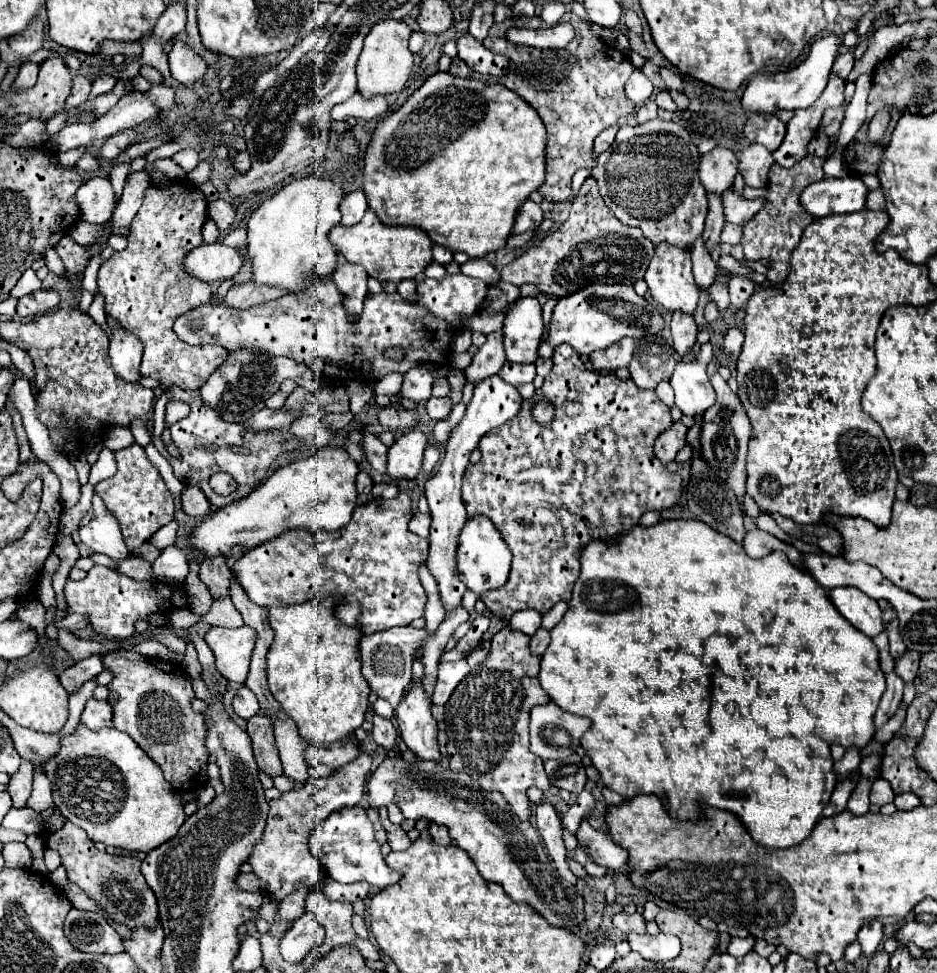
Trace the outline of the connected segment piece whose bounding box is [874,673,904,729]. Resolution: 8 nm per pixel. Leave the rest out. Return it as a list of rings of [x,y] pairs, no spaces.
[[[890,673],[886,677],[886,691],[882,695],[882,701],[878,705],[878,711],[874,715],[874,727],[880,729],[898,709],[900,701],[902,701],[902,689],[904,689],[904,683],[900,683],[900,679],[896,679],[894,673]]]

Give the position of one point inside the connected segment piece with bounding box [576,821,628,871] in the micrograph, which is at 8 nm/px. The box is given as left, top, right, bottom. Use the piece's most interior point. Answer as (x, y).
(604, 851)

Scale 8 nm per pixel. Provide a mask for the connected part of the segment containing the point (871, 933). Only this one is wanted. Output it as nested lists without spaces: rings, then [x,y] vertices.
[[[872,921],[868,925],[864,925],[858,931],[858,941],[862,945],[862,955],[864,957],[872,957],[872,953],[880,947],[882,943],[882,925],[878,921]]]

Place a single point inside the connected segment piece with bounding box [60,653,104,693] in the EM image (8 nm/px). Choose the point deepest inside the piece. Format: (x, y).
(87, 668)

